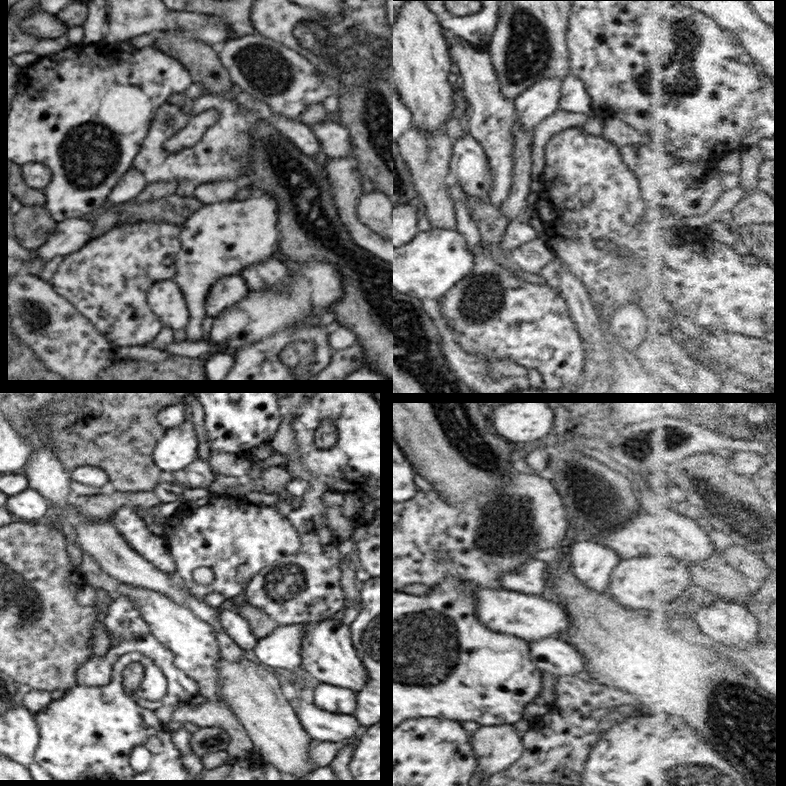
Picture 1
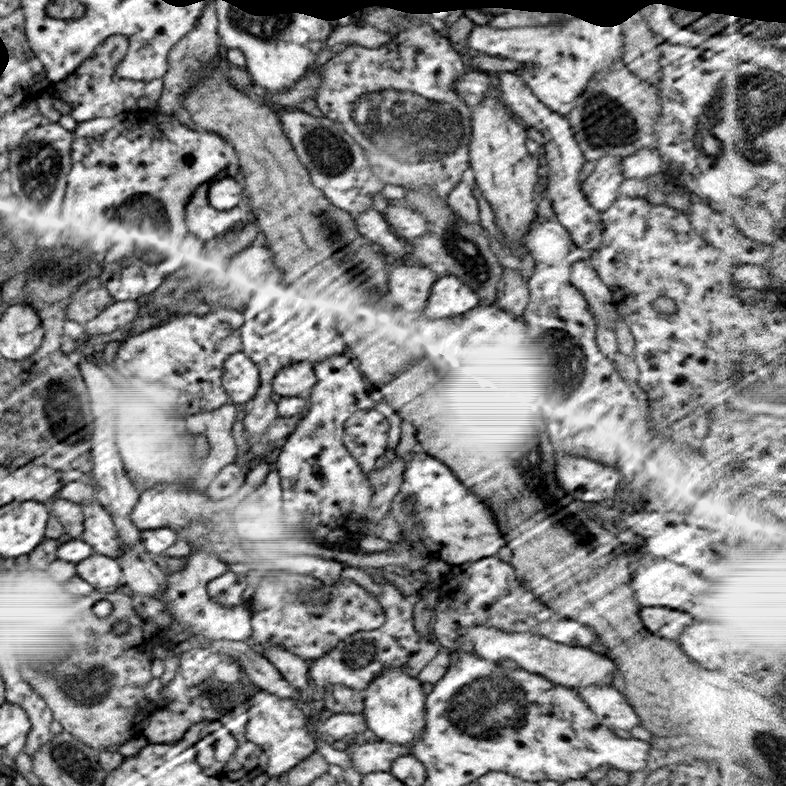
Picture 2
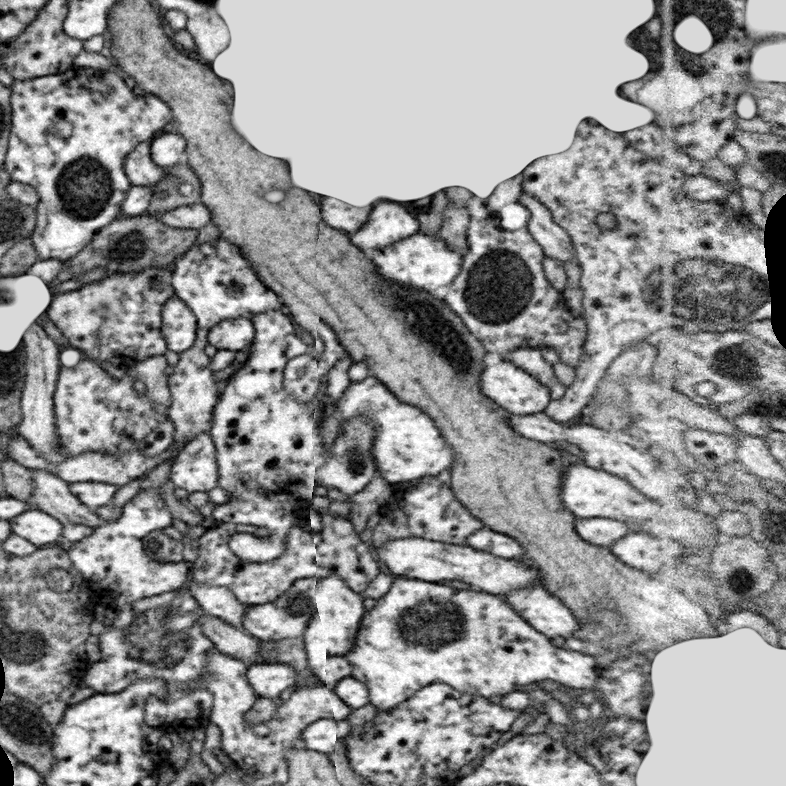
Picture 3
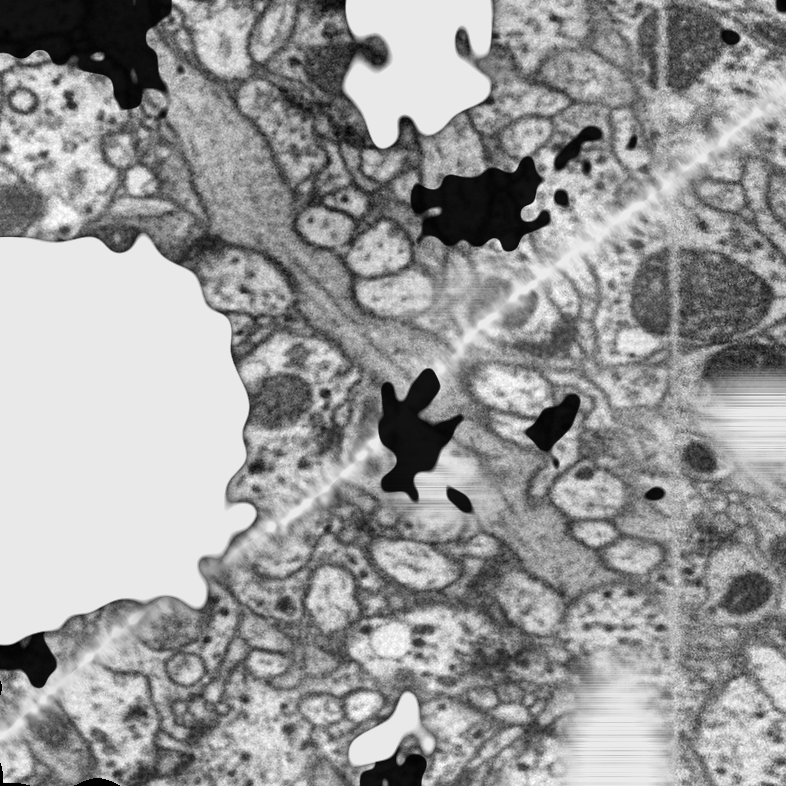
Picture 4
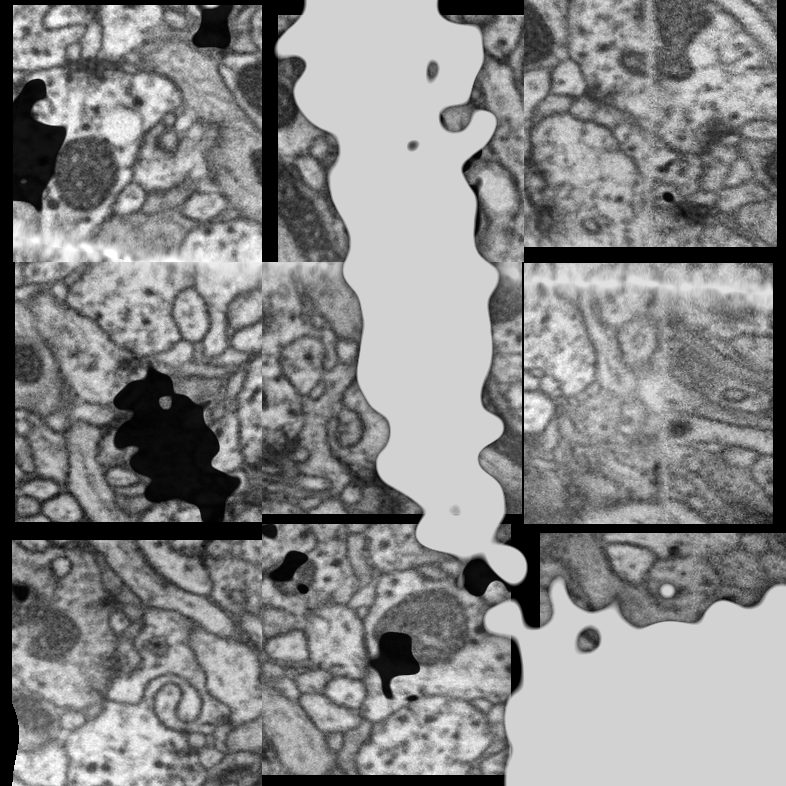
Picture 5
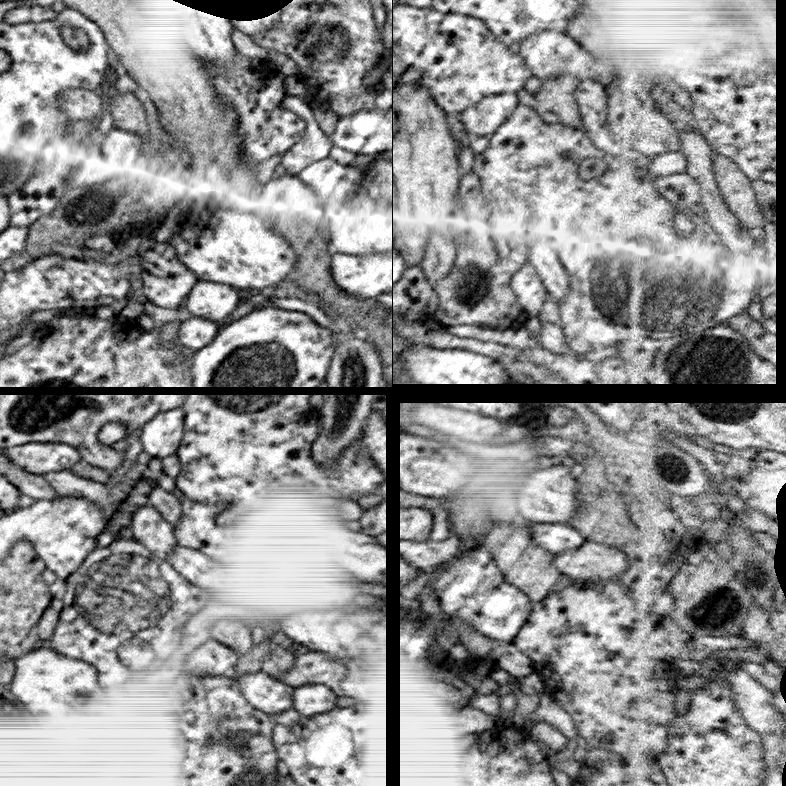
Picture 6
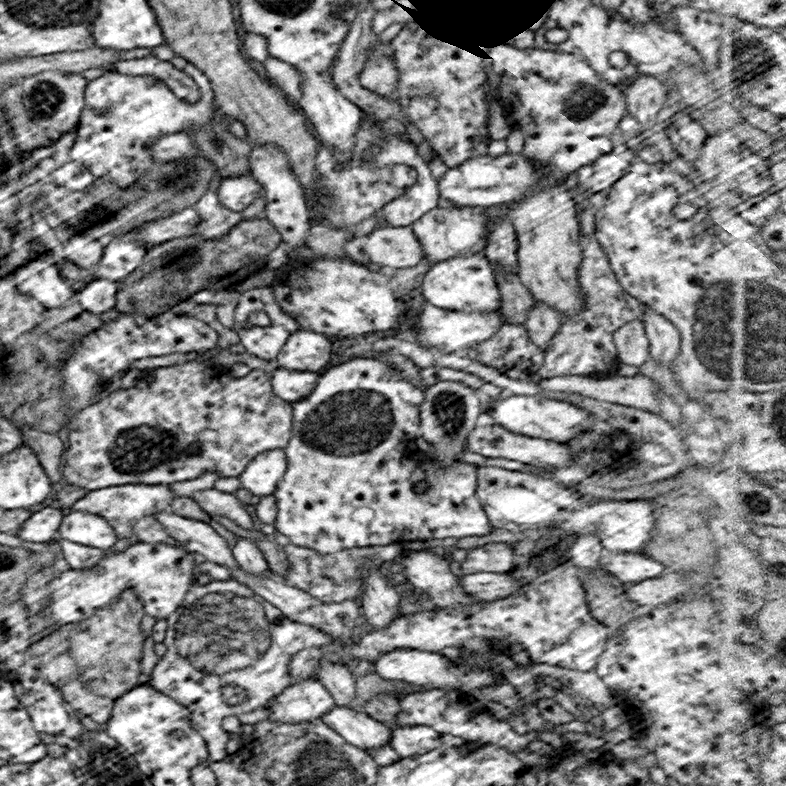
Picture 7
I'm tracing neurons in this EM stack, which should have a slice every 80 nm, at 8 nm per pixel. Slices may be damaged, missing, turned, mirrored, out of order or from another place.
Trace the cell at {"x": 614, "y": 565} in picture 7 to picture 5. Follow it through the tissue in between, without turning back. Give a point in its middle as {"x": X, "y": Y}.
{"x": 632, "y": 564}

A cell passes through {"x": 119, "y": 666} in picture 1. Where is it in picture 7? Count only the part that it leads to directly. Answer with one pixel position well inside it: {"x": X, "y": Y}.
{"x": 160, "y": 734}

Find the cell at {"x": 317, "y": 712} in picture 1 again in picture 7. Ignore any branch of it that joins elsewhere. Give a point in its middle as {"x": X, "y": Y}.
{"x": 361, "y": 730}

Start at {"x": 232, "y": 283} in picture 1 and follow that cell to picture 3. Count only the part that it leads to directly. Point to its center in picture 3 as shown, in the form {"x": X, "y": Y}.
{"x": 236, "y": 335}

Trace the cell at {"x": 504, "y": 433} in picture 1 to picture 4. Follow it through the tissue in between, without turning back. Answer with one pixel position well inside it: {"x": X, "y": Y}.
{"x": 514, "y": 390}

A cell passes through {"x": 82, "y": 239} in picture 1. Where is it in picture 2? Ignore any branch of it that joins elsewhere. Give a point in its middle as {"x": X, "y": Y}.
{"x": 118, "y": 317}

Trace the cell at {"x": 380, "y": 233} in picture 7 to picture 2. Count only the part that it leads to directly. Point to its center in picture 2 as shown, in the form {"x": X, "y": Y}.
{"x": 410, "y": 287}

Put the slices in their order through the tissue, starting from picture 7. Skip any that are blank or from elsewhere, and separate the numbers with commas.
7, 6, 4, 3, 2, 5, 1

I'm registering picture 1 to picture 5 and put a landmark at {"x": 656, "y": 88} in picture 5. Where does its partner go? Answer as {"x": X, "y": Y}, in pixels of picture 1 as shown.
{"x": 662, "y": 104}

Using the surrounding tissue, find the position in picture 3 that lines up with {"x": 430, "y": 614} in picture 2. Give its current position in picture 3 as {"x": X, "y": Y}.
{"x": 368, "y": 532}

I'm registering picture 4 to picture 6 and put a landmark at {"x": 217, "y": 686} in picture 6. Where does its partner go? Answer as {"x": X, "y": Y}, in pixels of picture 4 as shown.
{"x": 265, "y": 697}

